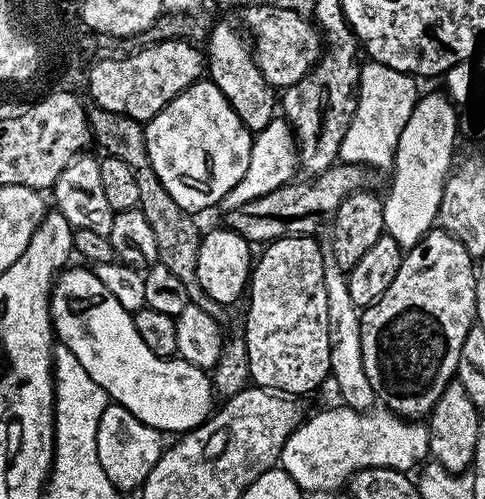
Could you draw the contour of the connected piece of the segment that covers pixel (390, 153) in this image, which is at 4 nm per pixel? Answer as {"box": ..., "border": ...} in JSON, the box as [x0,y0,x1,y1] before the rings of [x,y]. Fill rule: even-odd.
{"box":[339,62,418,170],"border":[[[368,62],[368,65],[359,69],[358,95],[356,99],[356,109],[354,110],[353,121],[342,138],[339,159],[346,164],[363,164],[369,170],[375,168],[391,169],[392,162],[396,158],[396,147],[398,138],[402,138],[402,130],[410,118],[418,99],[416,92],[417,81],[409,73],[399,72],[385,64]]]}

